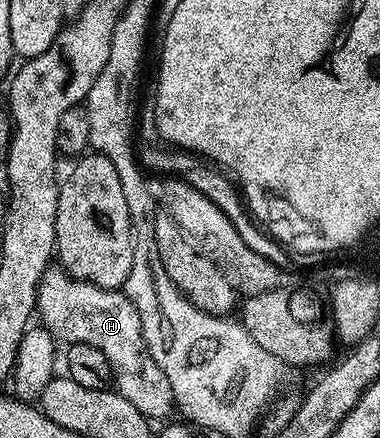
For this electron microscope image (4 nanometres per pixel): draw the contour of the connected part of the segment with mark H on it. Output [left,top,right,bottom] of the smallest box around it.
[36,267,175,419]

